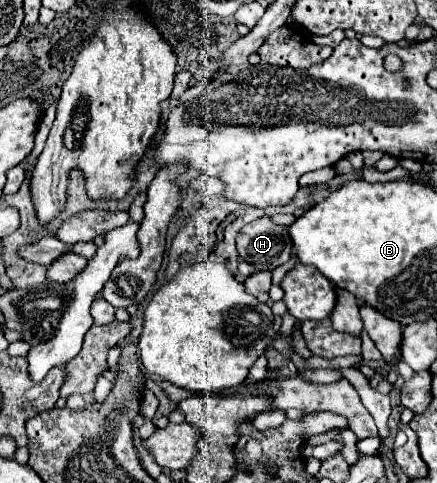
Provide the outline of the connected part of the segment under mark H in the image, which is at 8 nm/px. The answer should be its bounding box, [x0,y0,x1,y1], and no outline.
[237,217,291,271]

